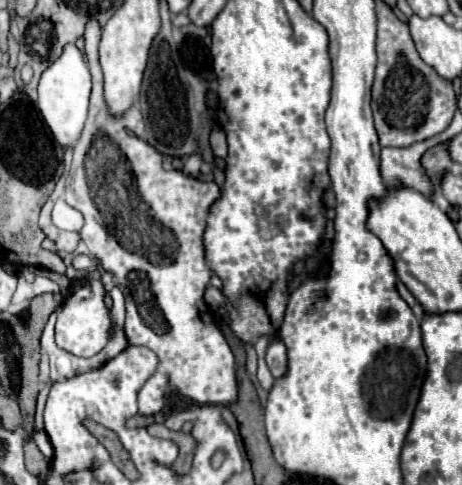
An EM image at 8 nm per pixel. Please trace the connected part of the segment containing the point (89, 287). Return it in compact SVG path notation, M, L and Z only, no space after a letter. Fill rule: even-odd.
M77 254L73 258L73 266L81 272L85 272L85 276L79 280L79 288L73 288L71 294L67 296L65 304L57 310L57 326L55 326L55 342L59 348L67 350L69 354L81 356L81 358L91 358L97 352L103 350L103 346L107 344L109 336L111 336L111 314L105 306L105 286L103 286L103 268L99 264L97 258L93 258L91 254Z

